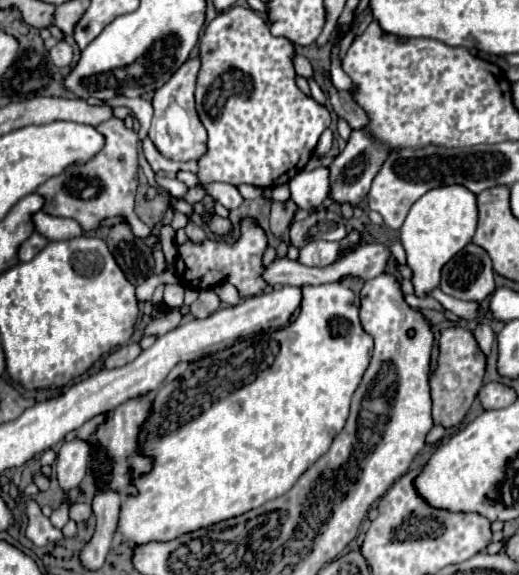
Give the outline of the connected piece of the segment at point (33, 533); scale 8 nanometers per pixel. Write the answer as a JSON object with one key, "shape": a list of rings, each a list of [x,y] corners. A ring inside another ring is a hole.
{"shape":[[[29,499],[25,503],[25,513],[27,513],[27,529],[25,535],[31,539],[35,545],[47,545],[53,541],[59,541],[63,537],[61,529],[53,527],[49,517],[41,513],[41,507],[35,499]]]}

